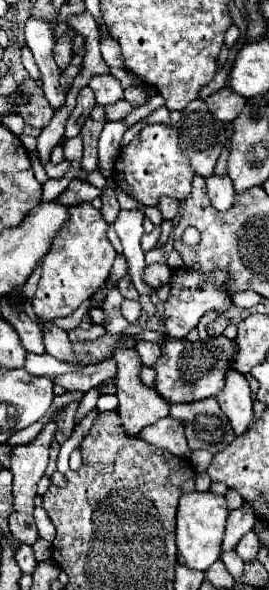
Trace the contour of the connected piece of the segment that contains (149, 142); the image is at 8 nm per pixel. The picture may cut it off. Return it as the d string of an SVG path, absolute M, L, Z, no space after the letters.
M148 124L140 134L120 152L116 160L114 182L122 192L140 202L142 206L158 206L162 196L186 200L192 192L192 178L196 172L190 166L188 156L180 150L178 130L166 124Z

